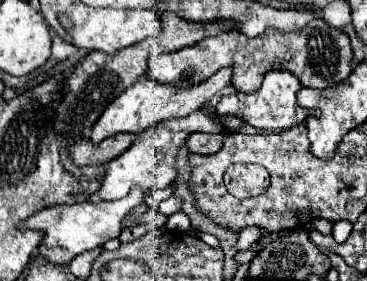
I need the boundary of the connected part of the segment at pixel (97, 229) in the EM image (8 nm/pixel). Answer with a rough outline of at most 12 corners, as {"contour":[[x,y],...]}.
{"contour":[[143,189],[117,201],[43,209],[19,229],[43,233],[49,263],[103,247]]}

